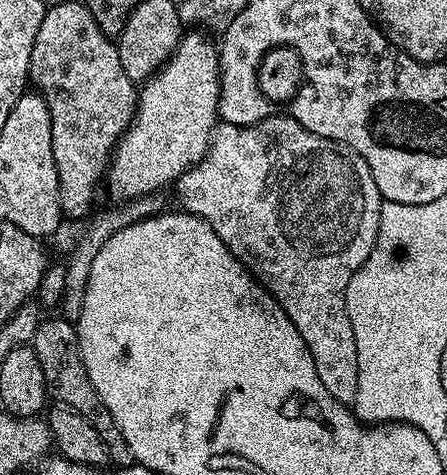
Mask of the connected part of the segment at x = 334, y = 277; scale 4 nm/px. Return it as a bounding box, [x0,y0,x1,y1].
[175,113,382,404]

